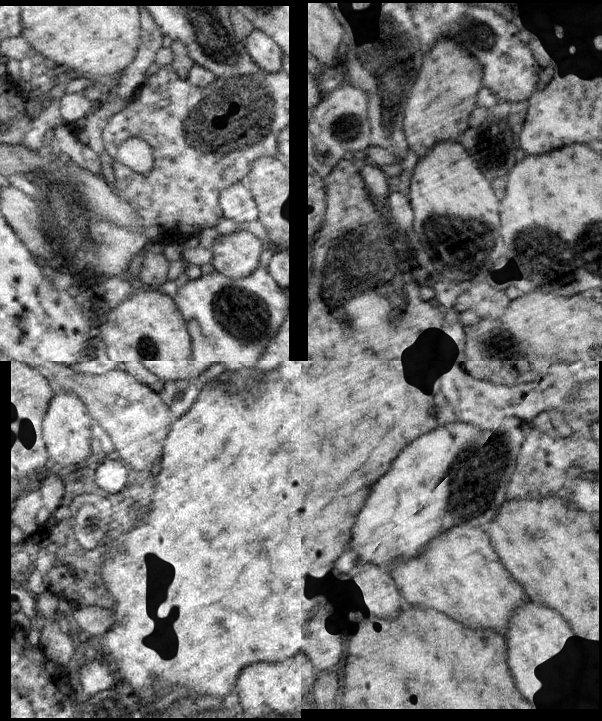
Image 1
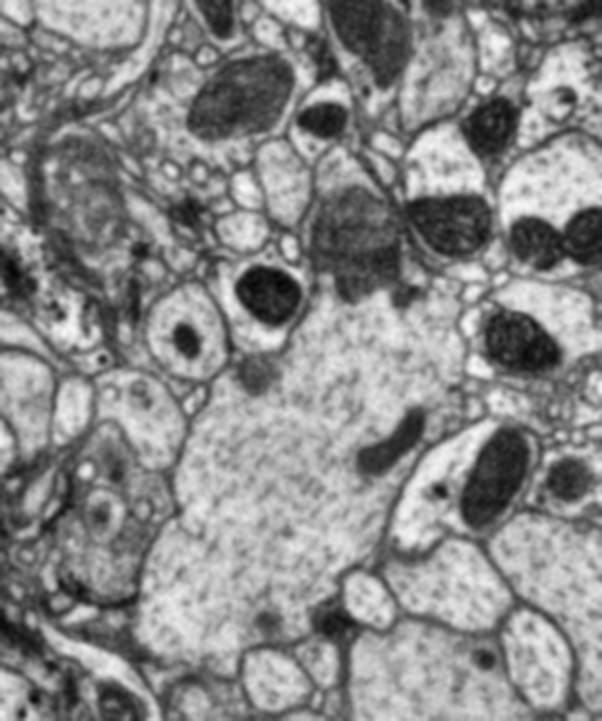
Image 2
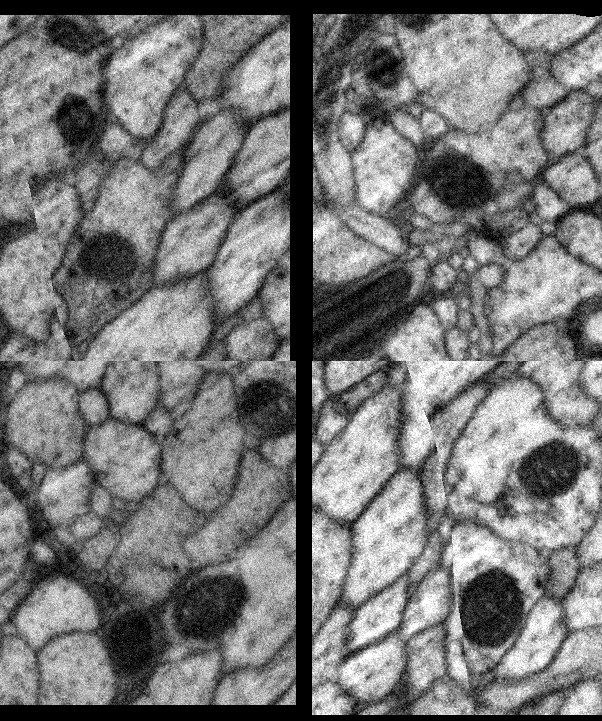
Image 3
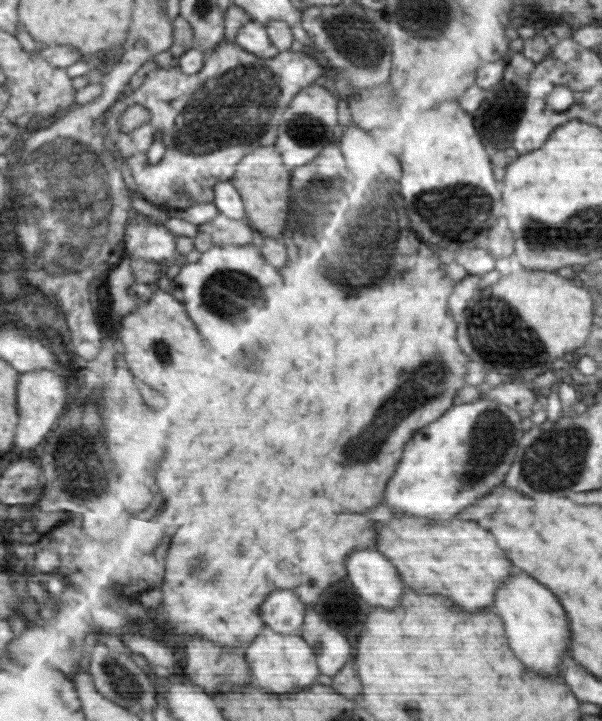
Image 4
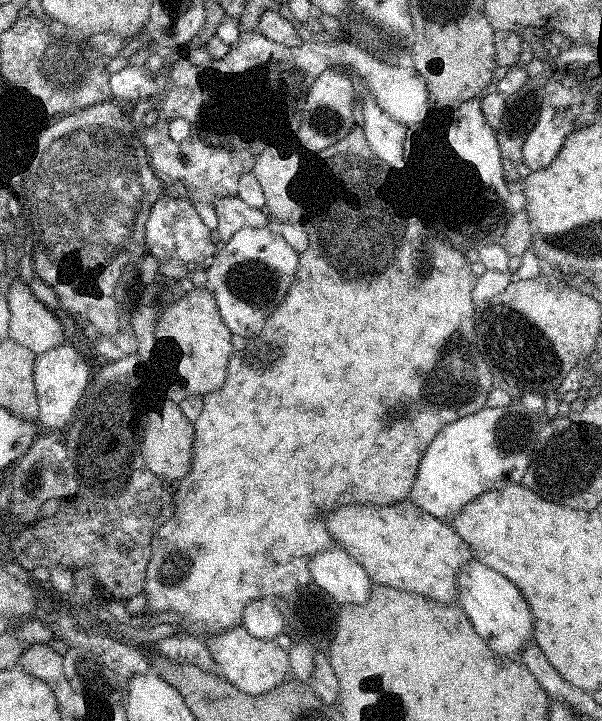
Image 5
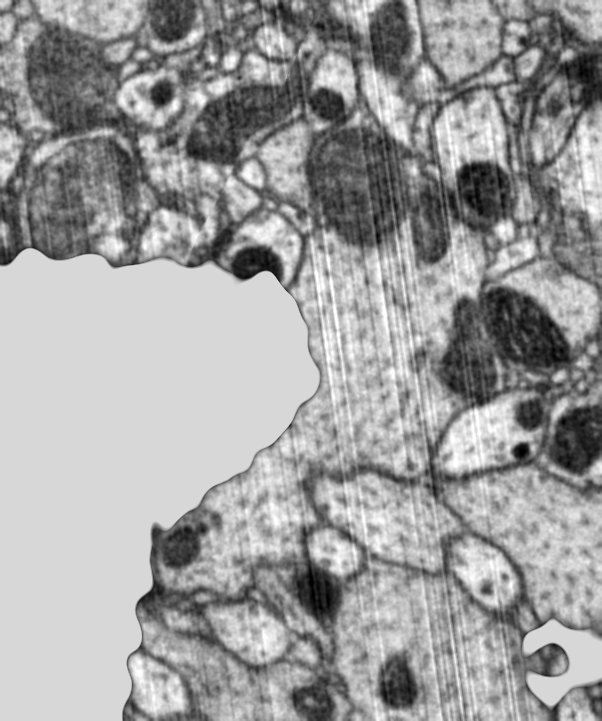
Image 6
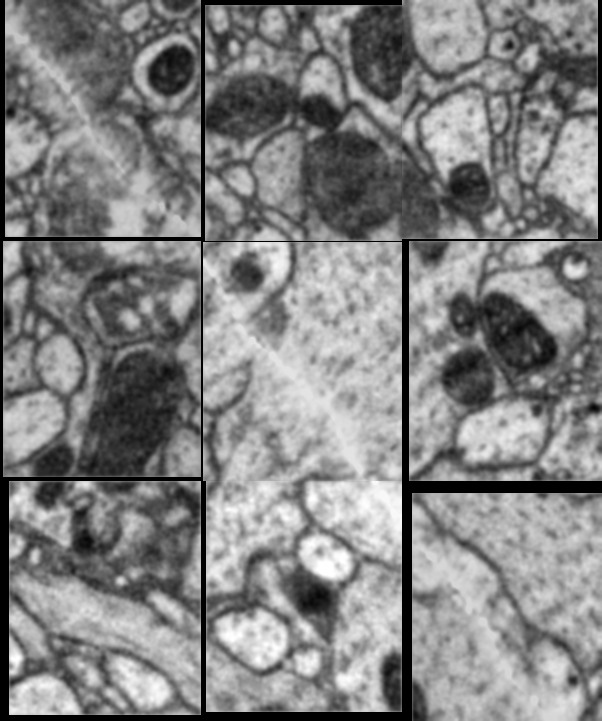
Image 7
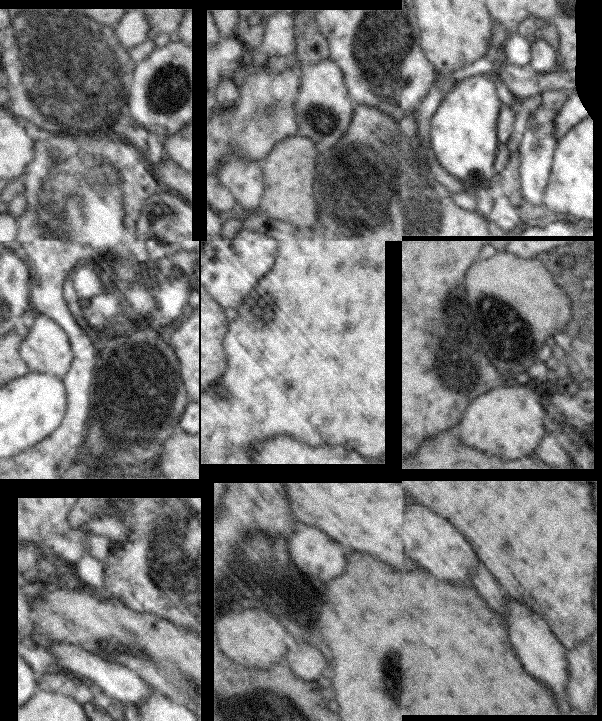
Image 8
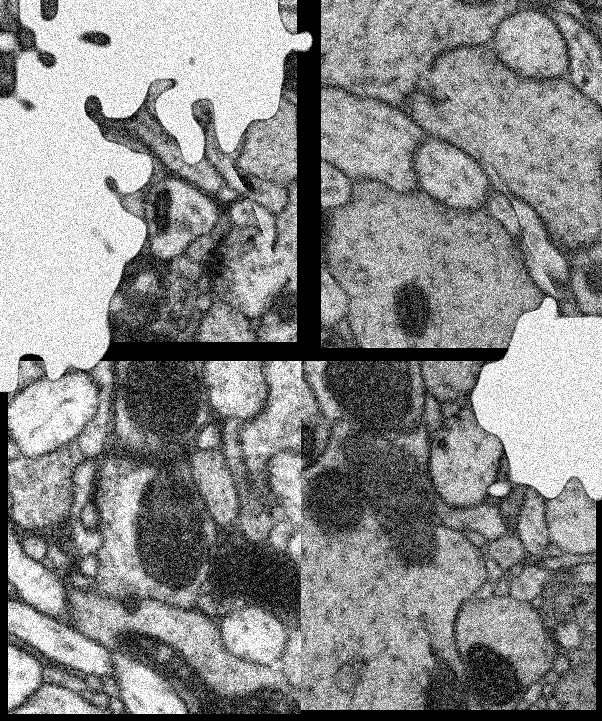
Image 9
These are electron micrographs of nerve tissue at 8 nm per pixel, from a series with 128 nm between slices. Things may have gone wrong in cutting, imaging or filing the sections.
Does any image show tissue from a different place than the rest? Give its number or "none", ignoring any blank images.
3

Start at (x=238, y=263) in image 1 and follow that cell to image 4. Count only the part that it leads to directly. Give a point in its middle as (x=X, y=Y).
(x=223, y=231)

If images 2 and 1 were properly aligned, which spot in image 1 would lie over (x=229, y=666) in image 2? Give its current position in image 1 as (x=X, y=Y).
(x=221, y=668)

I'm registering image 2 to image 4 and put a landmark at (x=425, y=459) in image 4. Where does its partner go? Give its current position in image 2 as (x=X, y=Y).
(x=447, y=469)

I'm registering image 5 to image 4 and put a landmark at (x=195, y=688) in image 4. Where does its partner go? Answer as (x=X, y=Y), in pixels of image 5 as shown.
(x=172, y=697)

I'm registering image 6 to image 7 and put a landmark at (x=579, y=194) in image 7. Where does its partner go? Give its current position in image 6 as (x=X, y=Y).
(x=596, y=189)

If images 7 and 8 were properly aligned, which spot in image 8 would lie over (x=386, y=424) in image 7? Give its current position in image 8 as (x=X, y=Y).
(x=373, y=413)

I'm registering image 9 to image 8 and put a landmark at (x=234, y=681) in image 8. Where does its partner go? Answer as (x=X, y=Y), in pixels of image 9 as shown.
(x=238, y=686)

